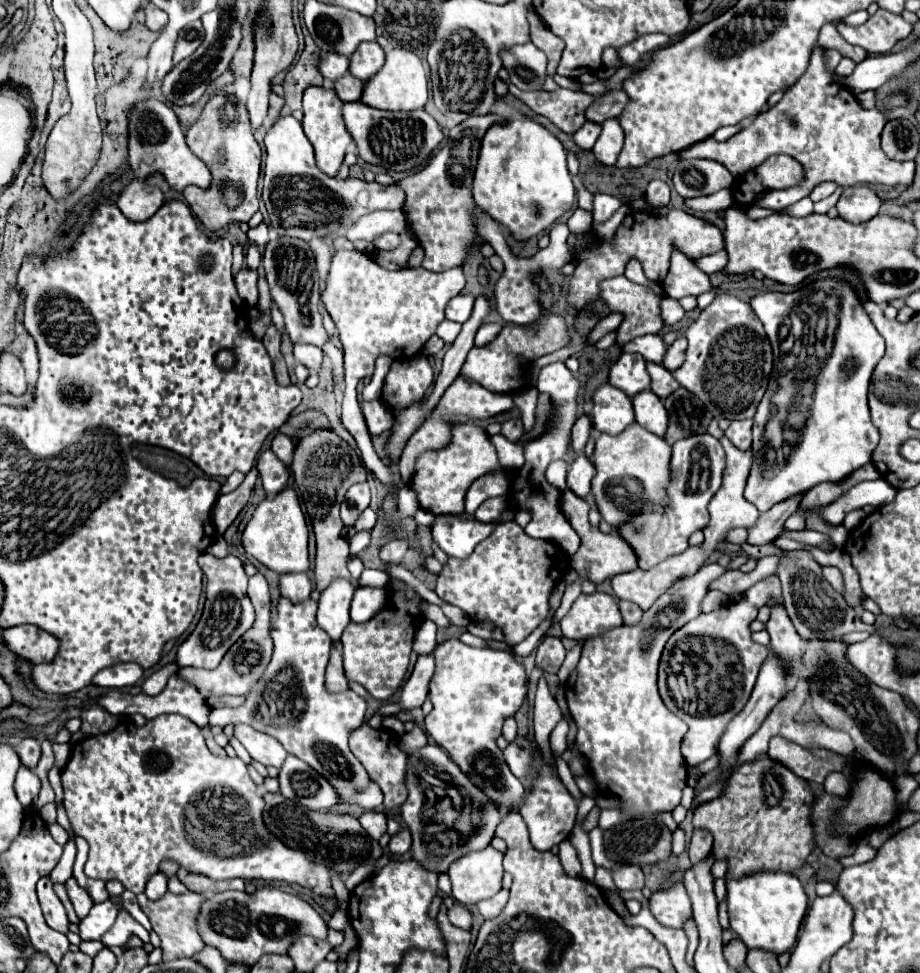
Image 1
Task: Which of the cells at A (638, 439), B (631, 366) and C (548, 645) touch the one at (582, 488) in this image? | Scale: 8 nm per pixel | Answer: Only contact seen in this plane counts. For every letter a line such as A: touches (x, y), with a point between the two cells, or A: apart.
A: touches (593, 476)
B: apart
C: apart

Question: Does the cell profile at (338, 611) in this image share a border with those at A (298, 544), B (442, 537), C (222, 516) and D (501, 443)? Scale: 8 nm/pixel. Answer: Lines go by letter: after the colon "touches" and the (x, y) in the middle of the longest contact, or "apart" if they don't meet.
A: apart
B: apart
C: apart
D: apart

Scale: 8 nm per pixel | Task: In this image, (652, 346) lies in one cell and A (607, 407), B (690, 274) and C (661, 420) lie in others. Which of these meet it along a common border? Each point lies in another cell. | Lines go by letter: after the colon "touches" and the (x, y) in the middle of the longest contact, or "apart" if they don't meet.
A: apart
B: apart
C: apart

